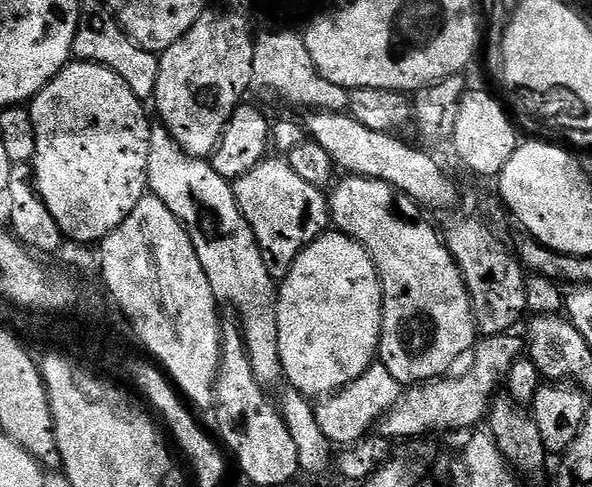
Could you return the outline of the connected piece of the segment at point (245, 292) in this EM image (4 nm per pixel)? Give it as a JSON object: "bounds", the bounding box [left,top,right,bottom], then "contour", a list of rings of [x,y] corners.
{"bounds":[146,125,284,389],"contour":[[[162,125],[153,126],[150,133],[150,153],[146,161],[146,177],[148,191],[186,229],[190,241],[194,245],[194,253],[198,253],[198,261],[202,261],[202,269],[206,273],[206,281],[210,281],[210,289],[221,304],[229,303],[236,310],[235,318],[244,336],[244,348],[250,357],[250,369],[254,369],[254,381],[265,389],[279,388],[284,379],[284,366],[280,360],[278,349],[278,317],[276,316],[277,284],[270,277],[266,265],[262,265],[262,253],[258,249],[258,241],[246,221],[242,217],[242,209],[238,209],[238,201],[232,192],[232,183],[224,179],[212,167],[207,158],[195,159],[187,155],[174,141],[171,133]]]}

